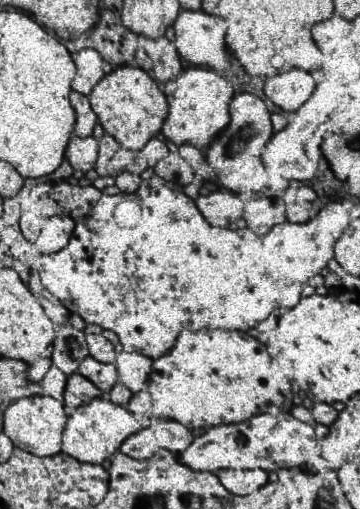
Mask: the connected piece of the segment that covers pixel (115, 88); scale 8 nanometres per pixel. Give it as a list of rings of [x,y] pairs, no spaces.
[[[120,66],[108,76],[104,76],[90,94],[92,110],[96,112],[104,130],[116,138],[128,150],[142,150],[150,138],[158,136],[166,116],[168,116],[168,100],[166,94],[158,88],[158,84],[136,66]]]

